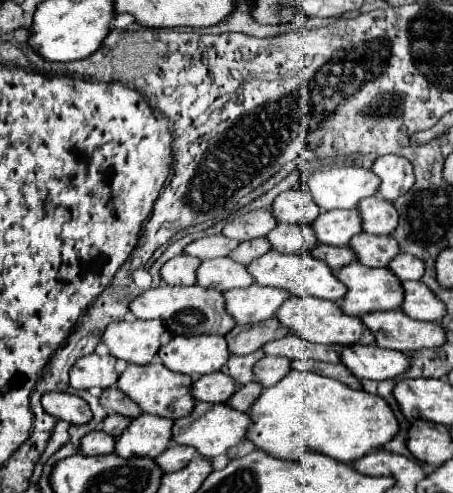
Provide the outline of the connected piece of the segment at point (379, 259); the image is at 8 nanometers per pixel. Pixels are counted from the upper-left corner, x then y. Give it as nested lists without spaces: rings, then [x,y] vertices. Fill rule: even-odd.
[[[358,233],[352,237],[348,247],[354,251],[356,261],[366,267],[384,267],[394,255],[398,255],[398,243],[388,237],[380,235],[366,235]]]

